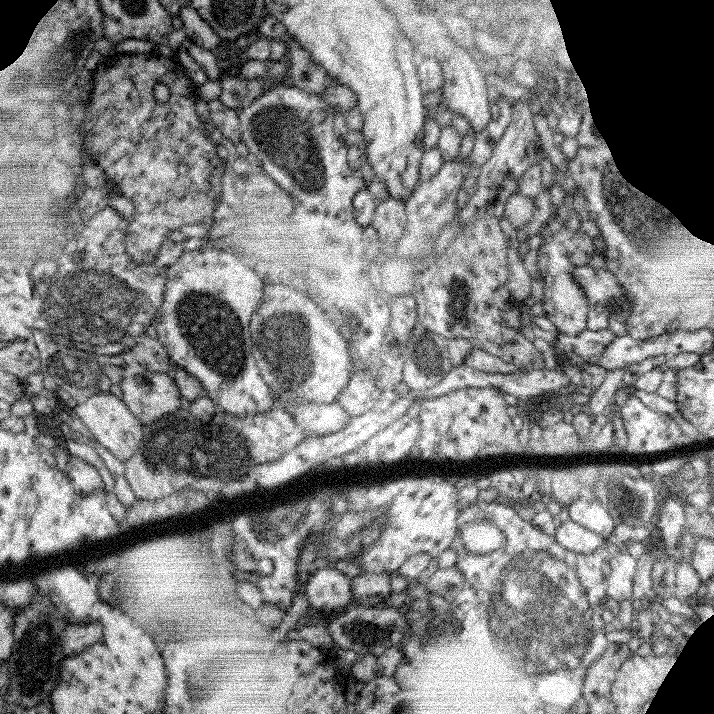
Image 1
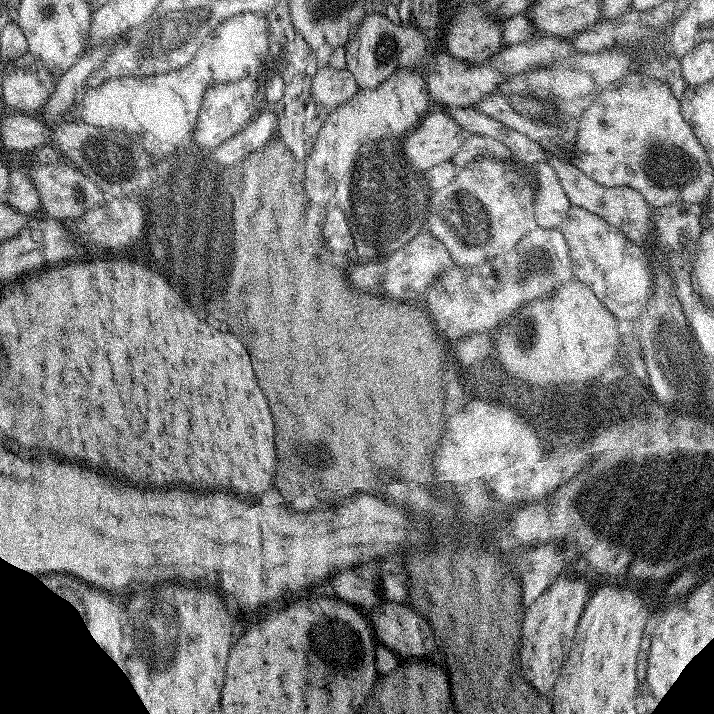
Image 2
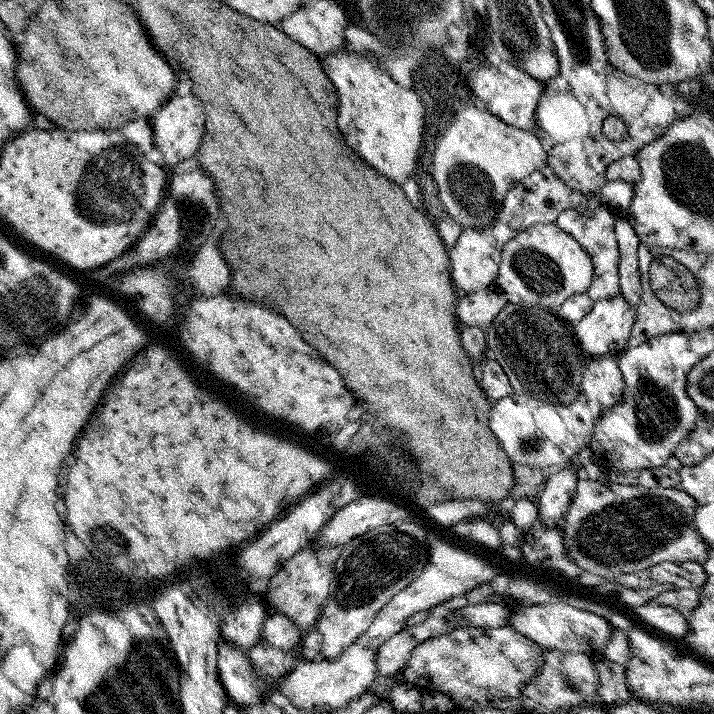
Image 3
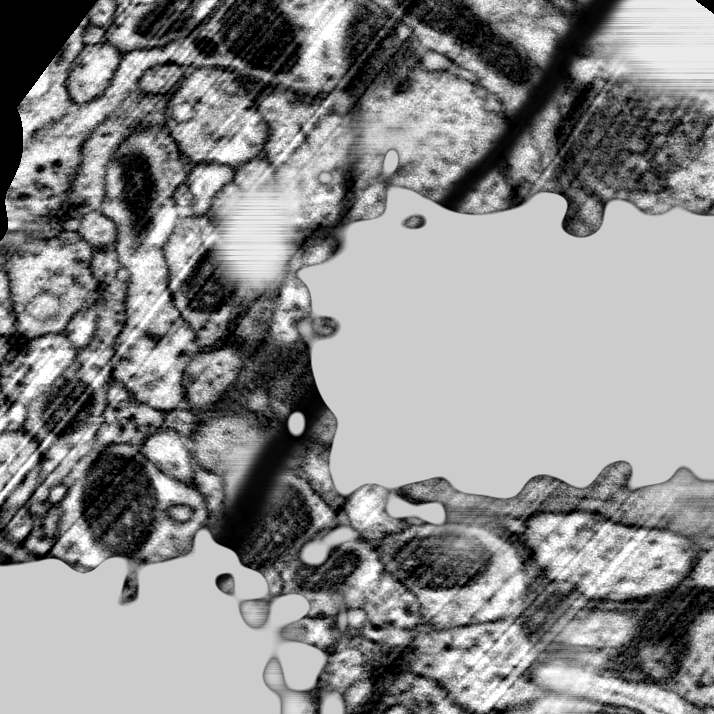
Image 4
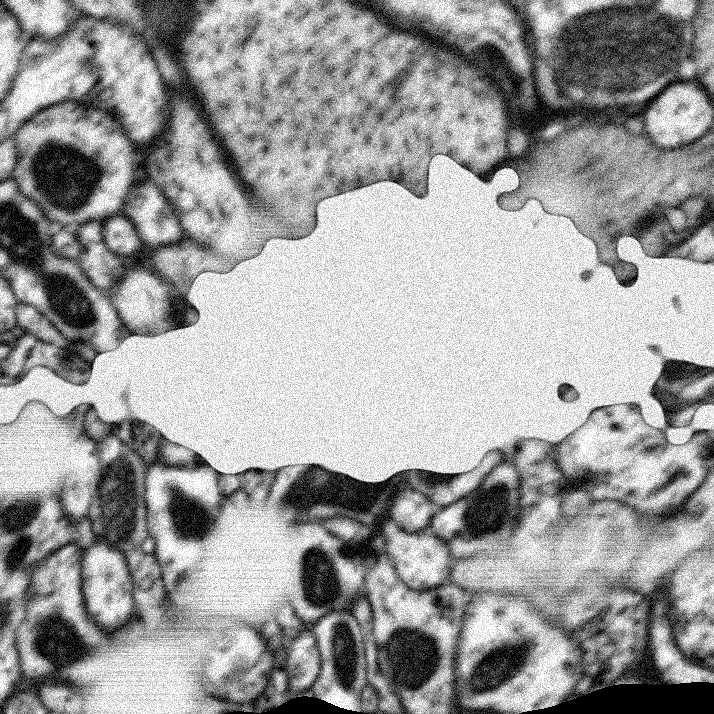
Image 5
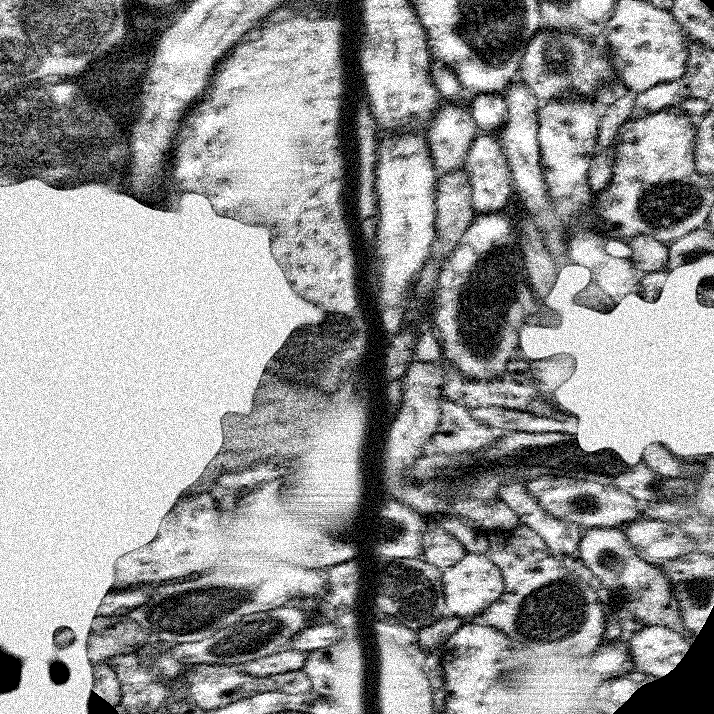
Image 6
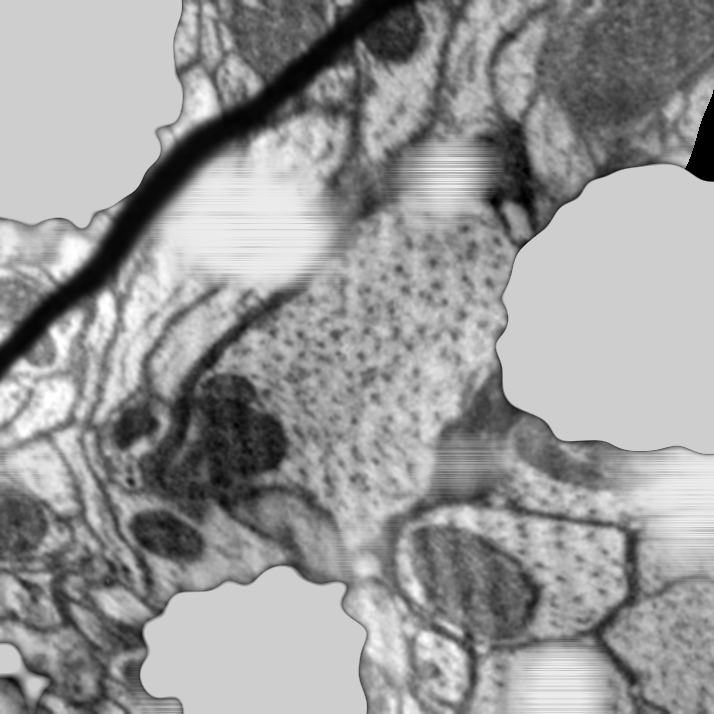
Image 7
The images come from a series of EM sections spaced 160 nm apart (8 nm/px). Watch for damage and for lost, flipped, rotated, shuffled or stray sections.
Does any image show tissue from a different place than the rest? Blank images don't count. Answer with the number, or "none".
1

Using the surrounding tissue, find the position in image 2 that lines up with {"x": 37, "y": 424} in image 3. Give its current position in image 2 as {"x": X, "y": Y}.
{"x": 55, "y": 508}

